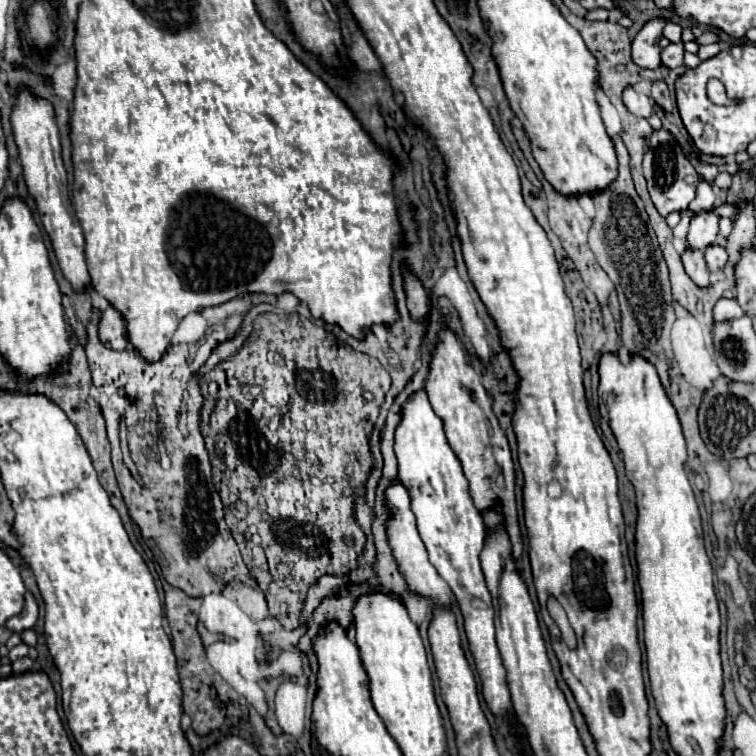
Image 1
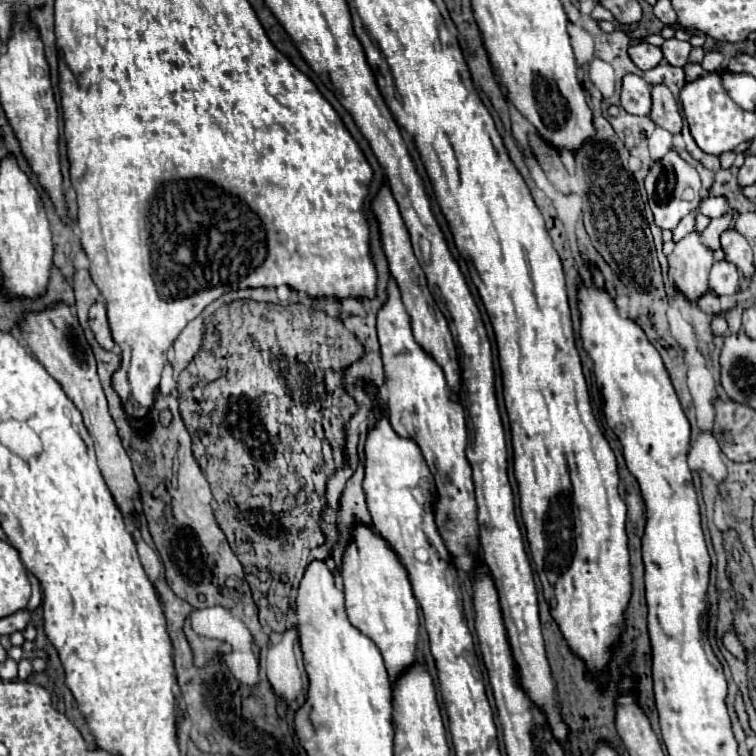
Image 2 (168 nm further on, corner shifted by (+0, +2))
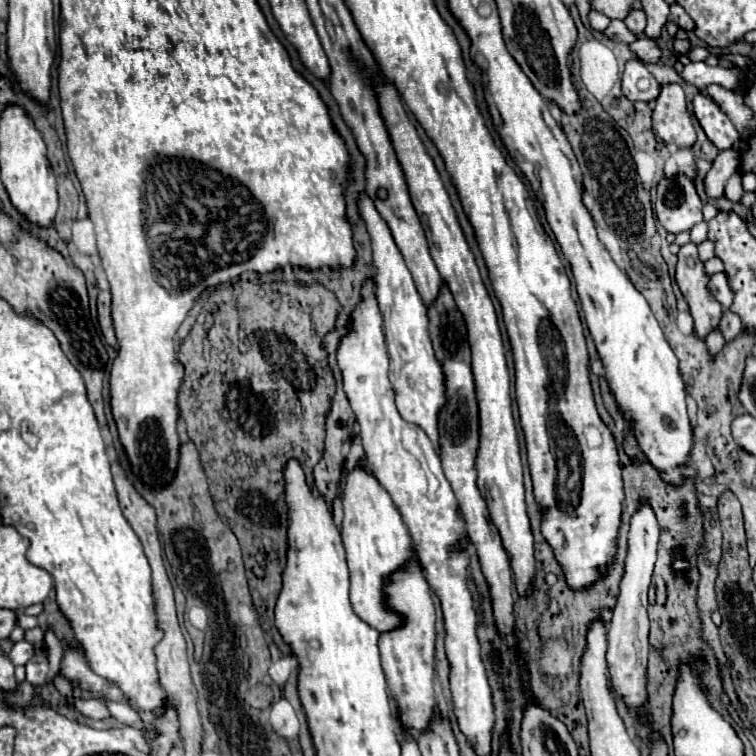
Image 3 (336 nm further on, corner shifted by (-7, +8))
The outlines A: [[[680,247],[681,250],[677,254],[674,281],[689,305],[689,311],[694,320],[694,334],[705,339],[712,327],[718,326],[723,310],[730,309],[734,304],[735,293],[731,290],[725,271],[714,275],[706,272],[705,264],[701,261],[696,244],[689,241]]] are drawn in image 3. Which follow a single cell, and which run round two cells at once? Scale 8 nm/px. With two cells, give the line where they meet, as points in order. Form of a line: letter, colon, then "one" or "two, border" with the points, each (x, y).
A: two, border (710, 275), (709, 288), (723, 309)

